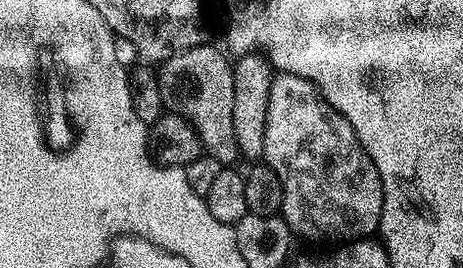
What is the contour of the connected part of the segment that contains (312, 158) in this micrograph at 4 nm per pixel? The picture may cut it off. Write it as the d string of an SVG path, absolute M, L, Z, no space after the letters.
M280 72L272 79L270 108L266 110L266 144L264 145L263 161L276 173L278 180L282 180L282 208L280 209L280 214L293 235L300 237L301 234L302 237L313 238L316 242L347 244L356 241L357 238L366 238L375 235L379 231L384 193L382 192L382 180L378 176L378 168L374 168L374 160L370 160L370 156L362 148L362 144L358 140L354 128L350 128L350 124L344 119L344 116L339 114L337 110L332 109L320 97L319 90L311 82L307 82L302 76Z

